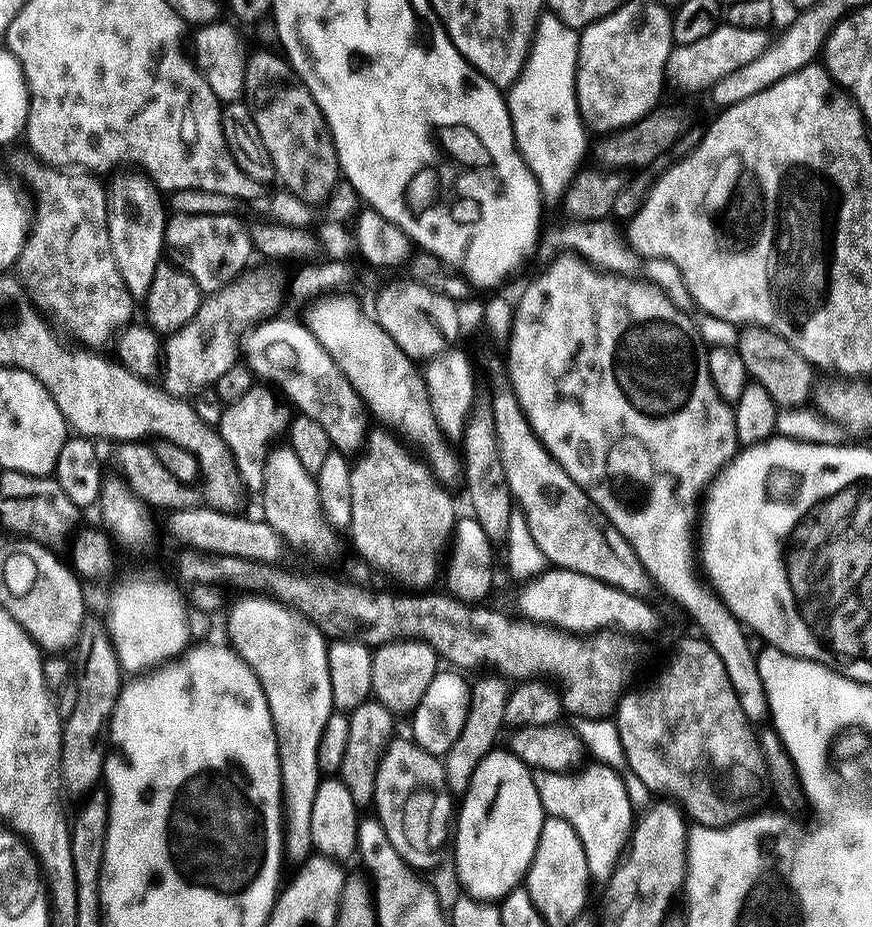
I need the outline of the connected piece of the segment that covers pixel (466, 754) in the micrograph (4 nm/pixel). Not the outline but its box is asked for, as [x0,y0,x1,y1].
[442,674,509,794]

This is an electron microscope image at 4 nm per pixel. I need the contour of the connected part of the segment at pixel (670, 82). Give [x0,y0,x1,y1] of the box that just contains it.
[664,22,770,92]

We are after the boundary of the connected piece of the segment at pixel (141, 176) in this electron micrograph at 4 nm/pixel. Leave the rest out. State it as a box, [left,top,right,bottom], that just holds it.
[108,171,168,300]

